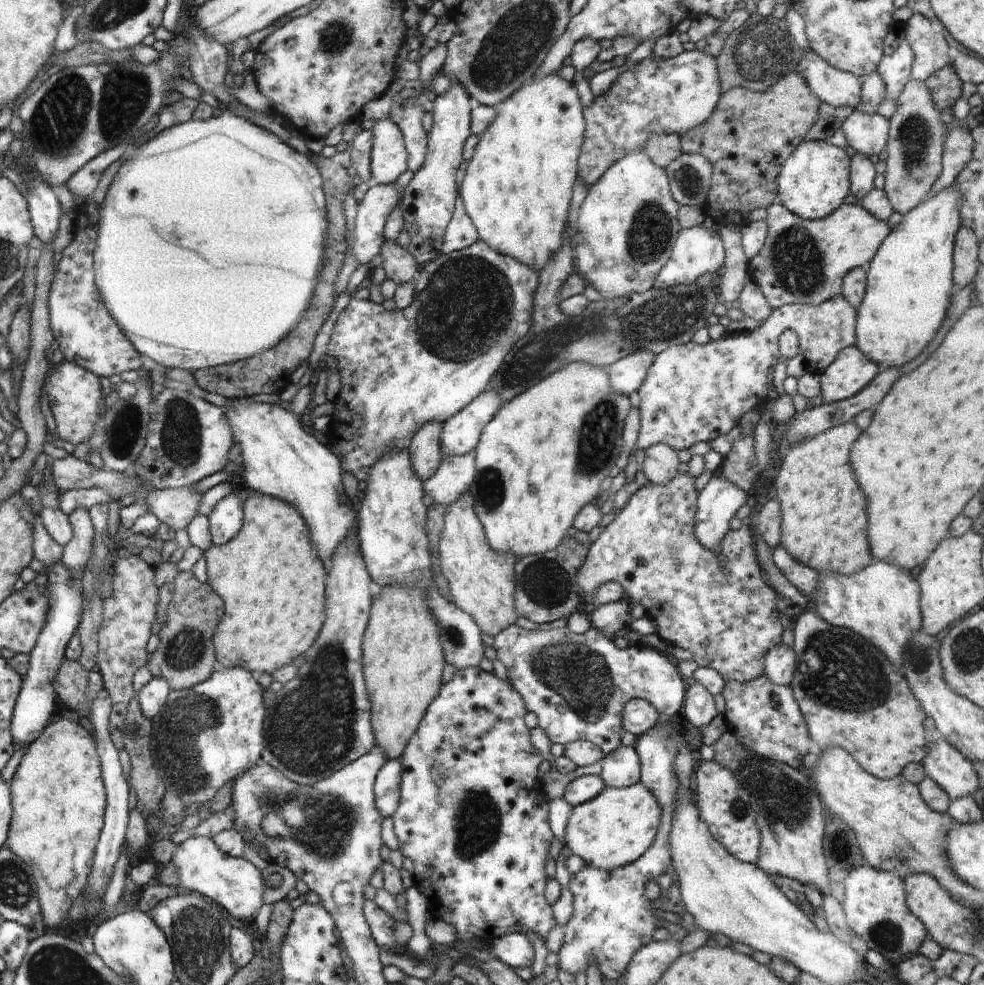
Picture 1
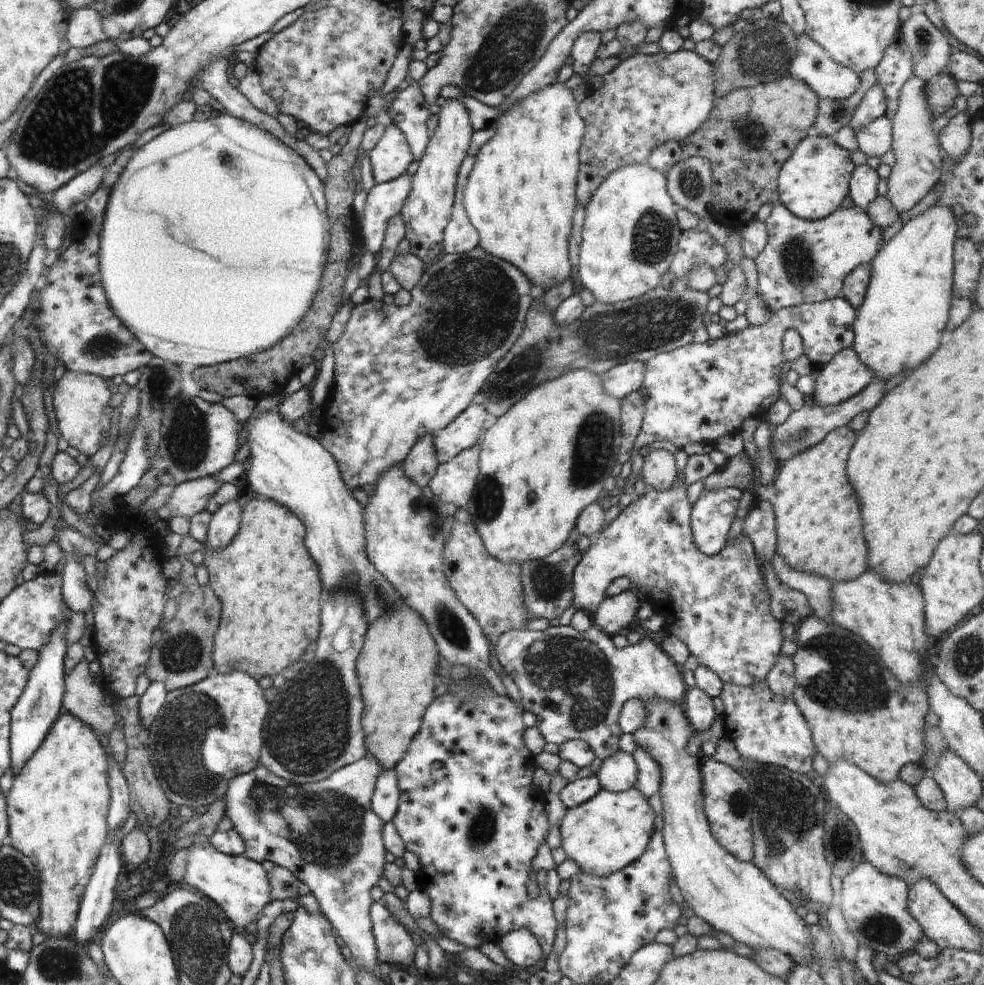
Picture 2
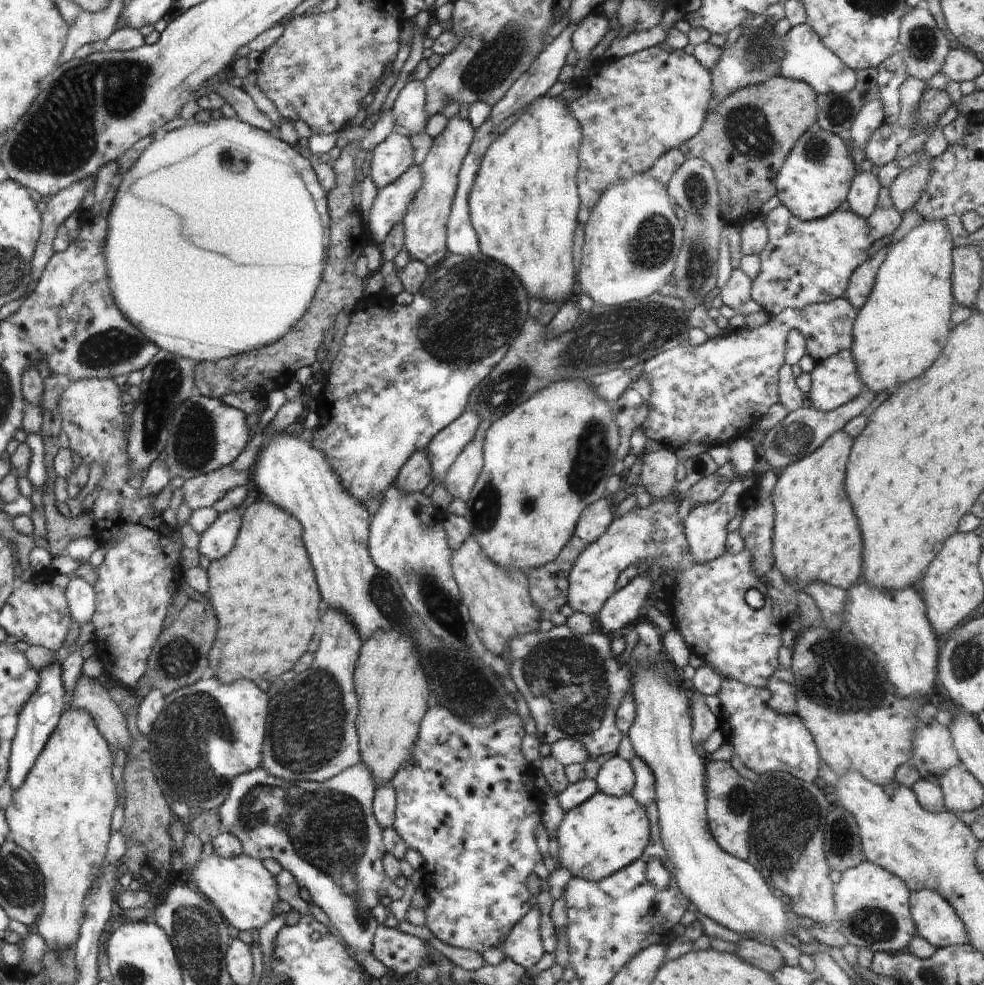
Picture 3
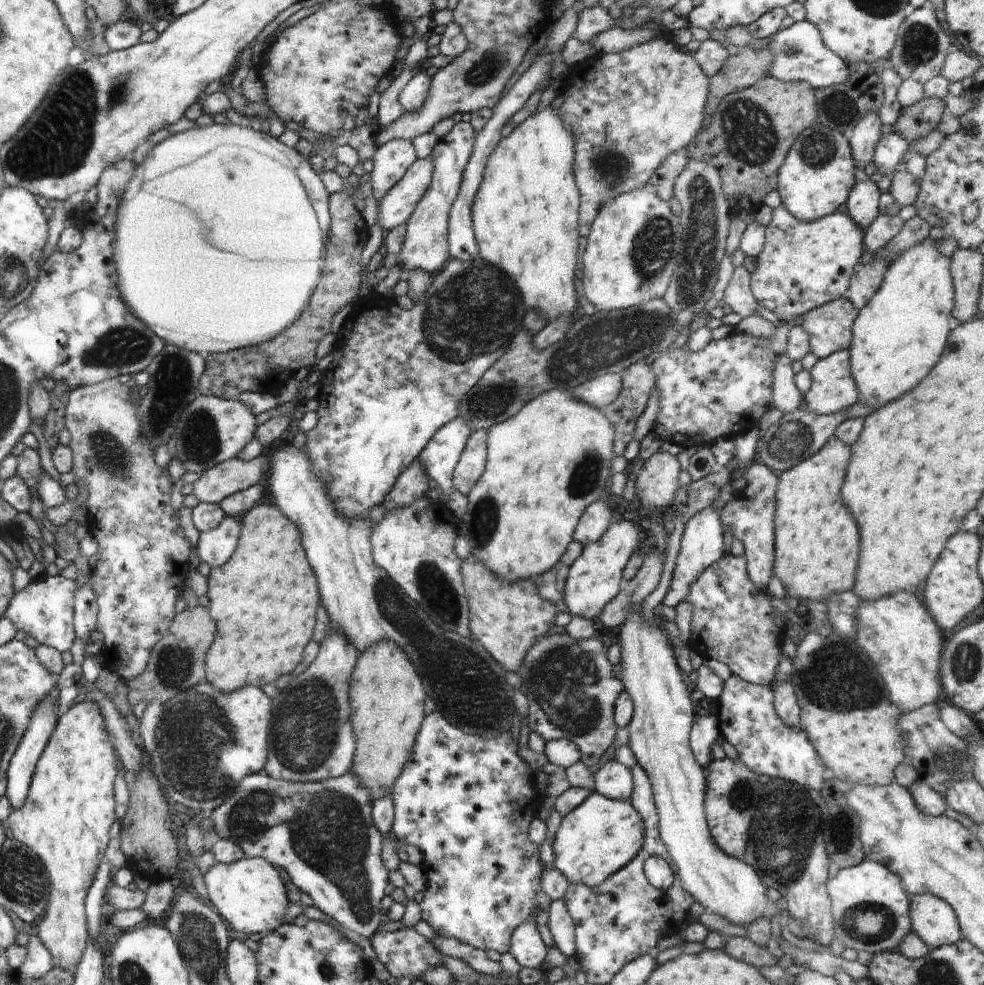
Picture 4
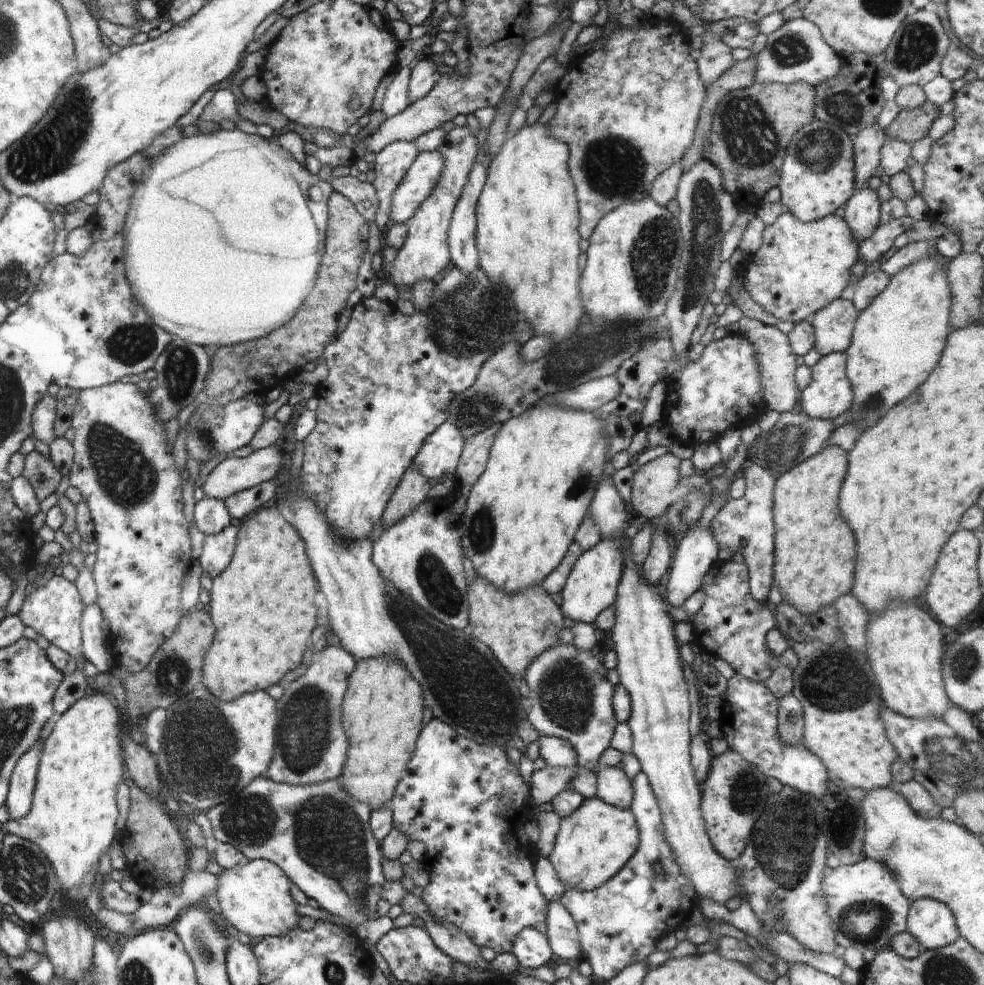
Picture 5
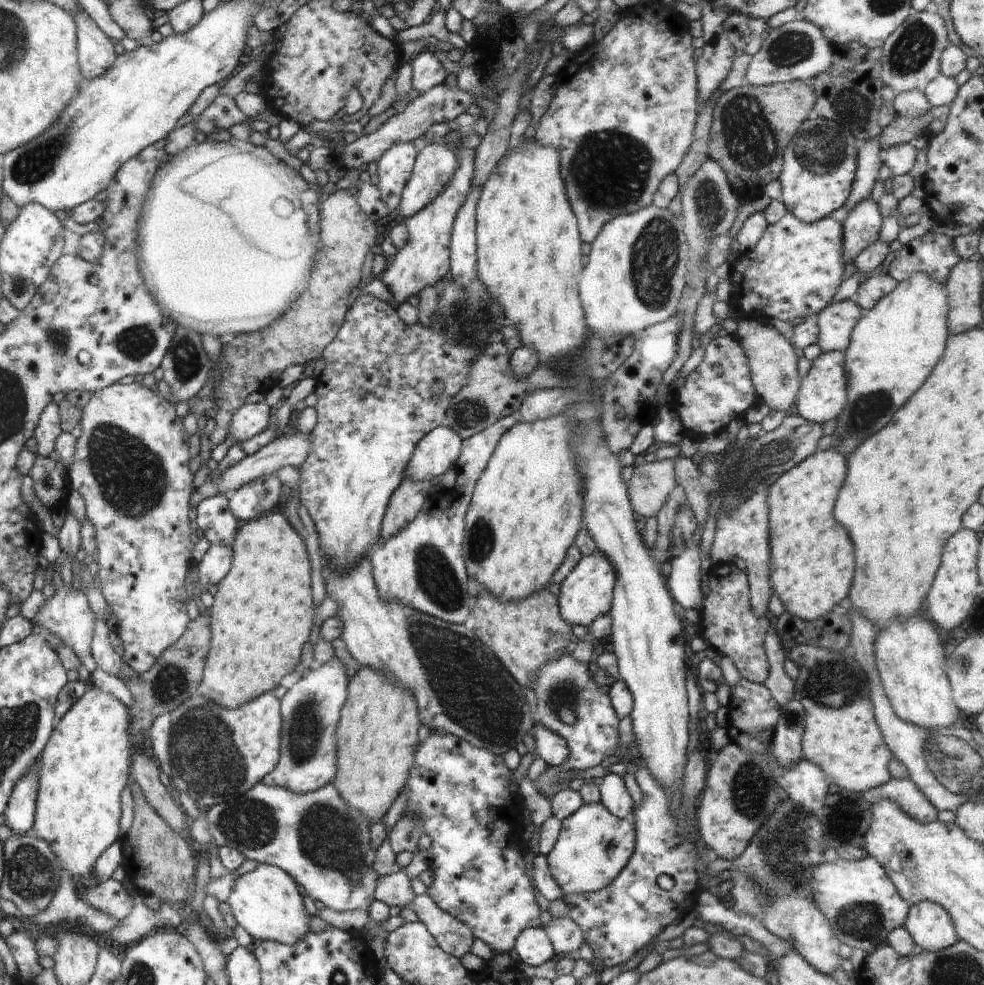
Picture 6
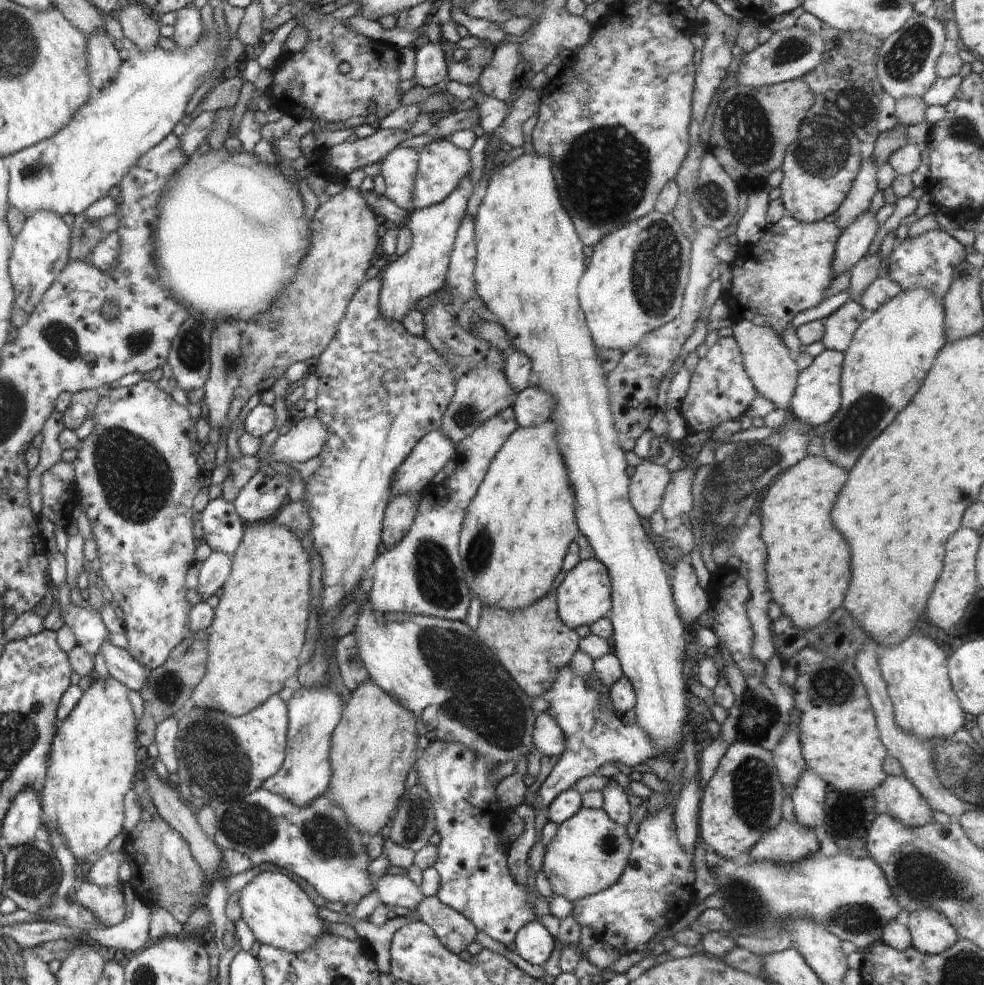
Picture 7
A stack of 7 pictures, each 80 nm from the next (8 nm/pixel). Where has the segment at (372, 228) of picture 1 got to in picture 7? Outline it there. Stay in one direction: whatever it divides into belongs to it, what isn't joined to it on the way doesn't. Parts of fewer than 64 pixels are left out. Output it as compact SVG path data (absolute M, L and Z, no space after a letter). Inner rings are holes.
M448 139L432 141L418 154L419 161L414 189L414 204L418 209L441 203L453 190L457 189L461 180L468 177L472 170L469 151L458 148Z

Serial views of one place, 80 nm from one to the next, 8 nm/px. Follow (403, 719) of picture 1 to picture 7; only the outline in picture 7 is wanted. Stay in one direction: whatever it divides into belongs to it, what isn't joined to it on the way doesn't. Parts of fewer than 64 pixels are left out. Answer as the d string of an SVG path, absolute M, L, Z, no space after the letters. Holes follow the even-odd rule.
M372 680L352 691L352 698L342 709L338 726L333 730L329 761L332 774L329 782L330 800L340 807L347 821L364 840L381 835L382 828L390 821L392 812L405 793L404 782L412 765L419 759L417 724L411 712L395 701Z

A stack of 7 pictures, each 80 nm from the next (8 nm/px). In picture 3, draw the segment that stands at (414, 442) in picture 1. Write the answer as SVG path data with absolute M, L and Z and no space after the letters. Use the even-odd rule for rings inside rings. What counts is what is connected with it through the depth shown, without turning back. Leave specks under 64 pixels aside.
M426 449L414 451L402 466L396 480L395 487L404 495L422 493L422 490L434 480L431 464Z

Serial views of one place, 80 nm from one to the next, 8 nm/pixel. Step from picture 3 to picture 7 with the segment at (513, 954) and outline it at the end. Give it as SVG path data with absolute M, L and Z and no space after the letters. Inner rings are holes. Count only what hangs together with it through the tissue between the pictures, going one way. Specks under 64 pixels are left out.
M538 918L522 925L515 936L515 952L530 964L543 964L550 958L555 938Z

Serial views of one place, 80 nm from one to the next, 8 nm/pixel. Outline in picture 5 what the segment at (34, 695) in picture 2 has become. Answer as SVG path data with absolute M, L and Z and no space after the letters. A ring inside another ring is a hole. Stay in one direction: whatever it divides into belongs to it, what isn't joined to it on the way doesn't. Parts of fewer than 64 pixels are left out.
M35 745L26 752L11 775L5 807L12 821L24 819L33 808L33 796L37 788L37 775L40 768L40 750L39 745Z

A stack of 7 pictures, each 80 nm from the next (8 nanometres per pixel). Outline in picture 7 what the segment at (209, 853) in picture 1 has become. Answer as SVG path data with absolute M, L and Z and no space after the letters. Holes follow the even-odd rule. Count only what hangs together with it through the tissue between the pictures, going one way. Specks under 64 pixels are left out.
M262 872L240 892L241 919L252 930L256 945L270 945L288 952L301 953L317 946L321 938L329 934L327 924L318 914L316 904L306 892L280 872Z

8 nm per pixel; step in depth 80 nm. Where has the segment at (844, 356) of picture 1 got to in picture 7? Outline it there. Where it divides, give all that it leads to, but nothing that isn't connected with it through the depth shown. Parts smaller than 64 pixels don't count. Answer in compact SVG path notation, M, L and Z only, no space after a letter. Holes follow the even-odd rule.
M824 349L810 366L800 370L797 376L797 385L793 397L790 399L789 414L811 427L826 424L841 407L841 370L843 367L844 353L834 349Z

